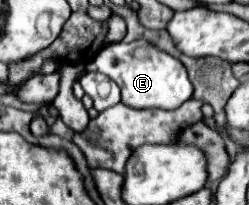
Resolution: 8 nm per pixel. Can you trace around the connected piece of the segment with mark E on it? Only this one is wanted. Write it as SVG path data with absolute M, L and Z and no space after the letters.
M140 38L134 42L116 42L106 46L88 66L86 70L96 70L110 76L120 92L122 102L130 108L162 108L174 110L188 98L192 98L192 82L188 72L180 60L170 56L168 52L152 46L152 42Z

